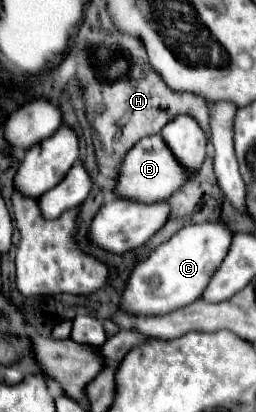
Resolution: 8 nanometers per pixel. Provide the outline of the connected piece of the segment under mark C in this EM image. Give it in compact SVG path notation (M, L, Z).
M196 223L182 227L174 237L152 251L148 259L138 263L122 291L120 311L132 317L166 315L174 309L194 303L228 253L232 233L218 223Z

